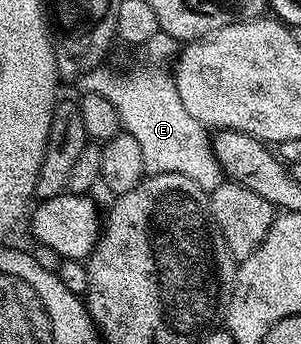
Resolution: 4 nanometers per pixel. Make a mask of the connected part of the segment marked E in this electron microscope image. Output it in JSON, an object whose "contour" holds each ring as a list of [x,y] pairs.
{"contour":[[[137,67],[134,71],[125,71],[122,75],[116,75],[113,71],[102,70],[92,76],[92,90],[97,91],[111,105],[115,105],[115,113],[119,113],[124,134],[135,137],[139,146],[143,148],[143,165],[149,175],[162,175],[163,173],[179,173],[183,177],[191,177],[195,185],[202,187],[206,193],[214,191],[223,182],[223,172],[216,154],[213,152],[210,132],[179,101],[177,85],[173,81],[172,74],[161,67]]]}

